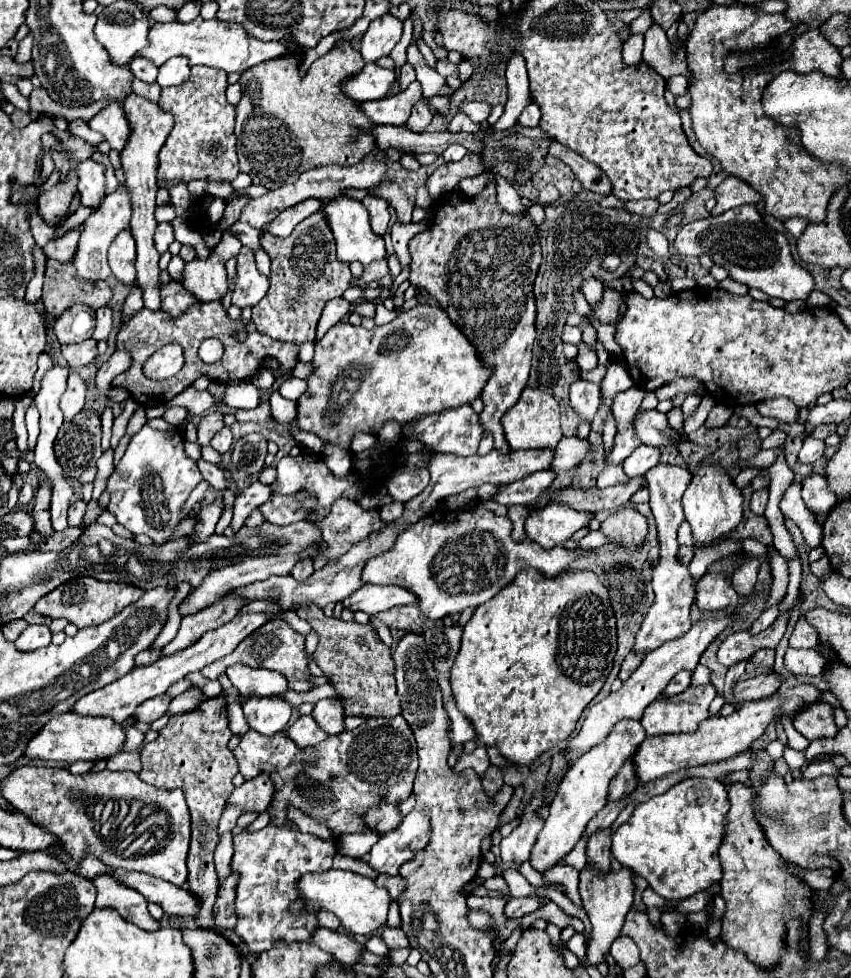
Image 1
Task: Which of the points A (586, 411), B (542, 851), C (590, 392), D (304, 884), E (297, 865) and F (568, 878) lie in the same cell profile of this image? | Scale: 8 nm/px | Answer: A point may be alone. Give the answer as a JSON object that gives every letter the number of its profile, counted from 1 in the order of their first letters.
{"A":1,"B":2,"C":1,"D":3,"E":4,"F":5}

